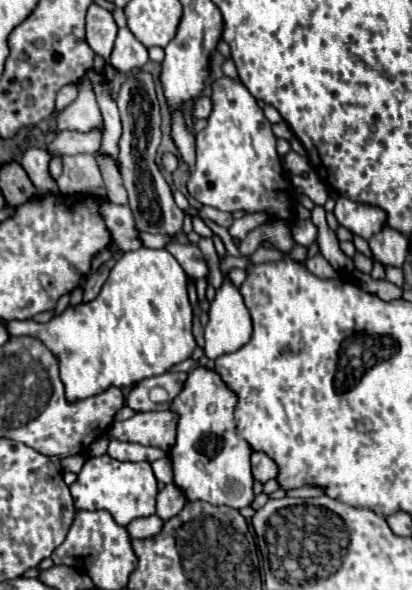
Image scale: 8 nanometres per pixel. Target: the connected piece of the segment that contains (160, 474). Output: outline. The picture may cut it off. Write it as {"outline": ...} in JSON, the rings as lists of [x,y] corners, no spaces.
{"outline":[[[168,456],[154,461],[151,463],[151,467],[157,481],[164,484],[173,482],[172,463]]]}

